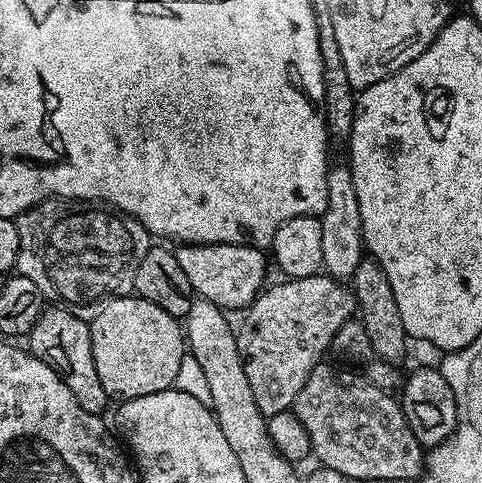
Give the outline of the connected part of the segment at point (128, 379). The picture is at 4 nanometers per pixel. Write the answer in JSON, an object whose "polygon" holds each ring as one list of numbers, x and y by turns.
{"polygon":[[137,294,116,296,97,309,94,320,89,321,92,338,92,362,96,362,96,374,100,374,100,386,115,401,121,402,140,395,154,394,175,387,181,360,188,355,184,328,172,314,160,310,152,302]]}

